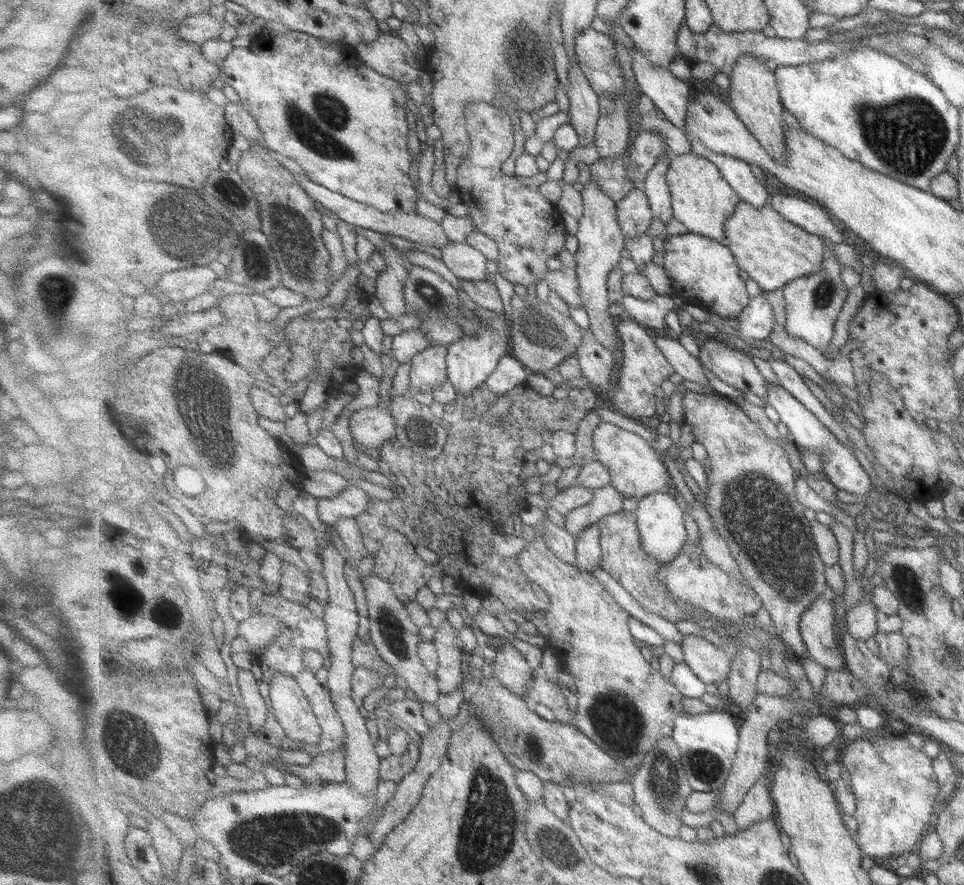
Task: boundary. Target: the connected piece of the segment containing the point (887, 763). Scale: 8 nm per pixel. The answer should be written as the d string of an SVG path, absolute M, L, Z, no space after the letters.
M882 733L870 739L857 738L847 743L843 751L842 763L850 774L852 794L856 801L854 816L858 828L853 836L861 852L877 860L882 856L892 858L916 851L922 839L931 832L933 820L936 818L933 809L938 803L941 789L935 777L934 760L929 758L922 749L913 749L904 735L898 734L897 739L892 739L892 736Z

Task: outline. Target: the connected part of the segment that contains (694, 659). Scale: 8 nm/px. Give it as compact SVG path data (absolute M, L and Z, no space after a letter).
M684 635L684 662L707 684L718 685L728 678L731 654L700 635Z

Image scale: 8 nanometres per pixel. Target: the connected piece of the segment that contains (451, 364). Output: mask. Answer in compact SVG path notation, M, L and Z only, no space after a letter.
M501 314L498 317L497 320L488 321L487 328L481 330L479 336L461 338L448 347L448 380L453 383L459 393L469 395L475 389L481 388L497 369L501 359L510 354L511 342L507 316Z

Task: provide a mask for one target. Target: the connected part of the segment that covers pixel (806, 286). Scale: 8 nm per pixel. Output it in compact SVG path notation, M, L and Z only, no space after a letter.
M835 257L823 259L821 268L810 275L802 276L787 284L784 288L784 298L787 310L787 325L785 330L801 338L808 344L819 348L822 351L829 349L829 344L833 334L835 334L835 324L837 316L841 314L845 300L847 300L847 288L842 280L843 265Z

